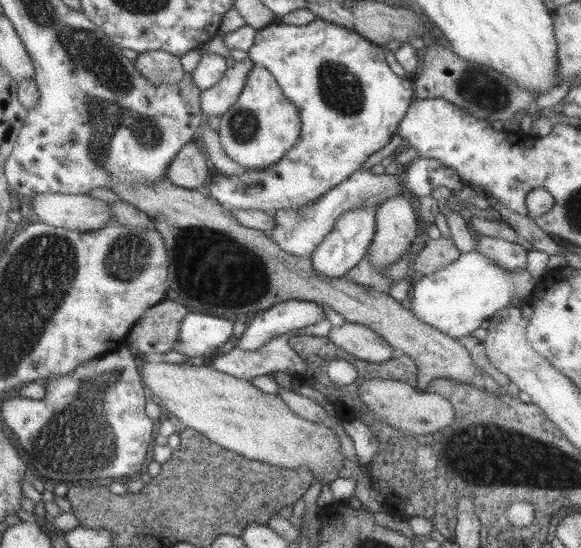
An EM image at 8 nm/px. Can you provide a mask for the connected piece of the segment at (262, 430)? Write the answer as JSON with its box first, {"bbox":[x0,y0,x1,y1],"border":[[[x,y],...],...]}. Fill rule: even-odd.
{"bbox":[137,356,345,485],"border":[[[137,356],[137,359],[142,385],[149,389],[149,396],[158,403],[165,416],[176,418],[186,428],[198,431],[212,443],[220,445],[222,449],[234,451],[246,459],[264,461],[276,468],[308,468],[312,472],[313,479],[321,481],[322,485],[330,484],[337,478],[338,470],[344,464],[345,459],[340,452],[340,441],[336,433],[327,426],[327,422],[310,423],[295,415],[277,395],[262,393],[249,381],[236,379],[232,375],[220,373],[211,367],[204,365],[190,367],[162,361],[161,363],[148,363],[142,356]]]}

